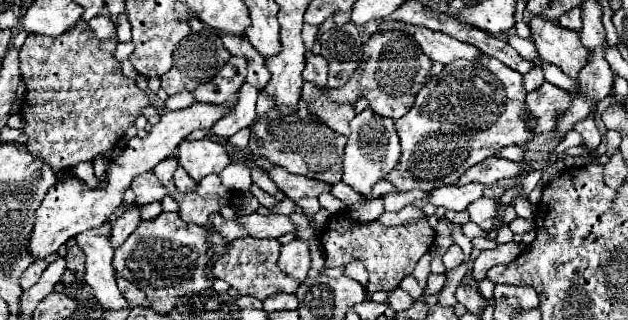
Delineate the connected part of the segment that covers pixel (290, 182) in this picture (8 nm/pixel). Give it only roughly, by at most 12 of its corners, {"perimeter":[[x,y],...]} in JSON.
{"perimeter":[[269,167],[271,181],[293,201],[331,191],[329,183]]}

